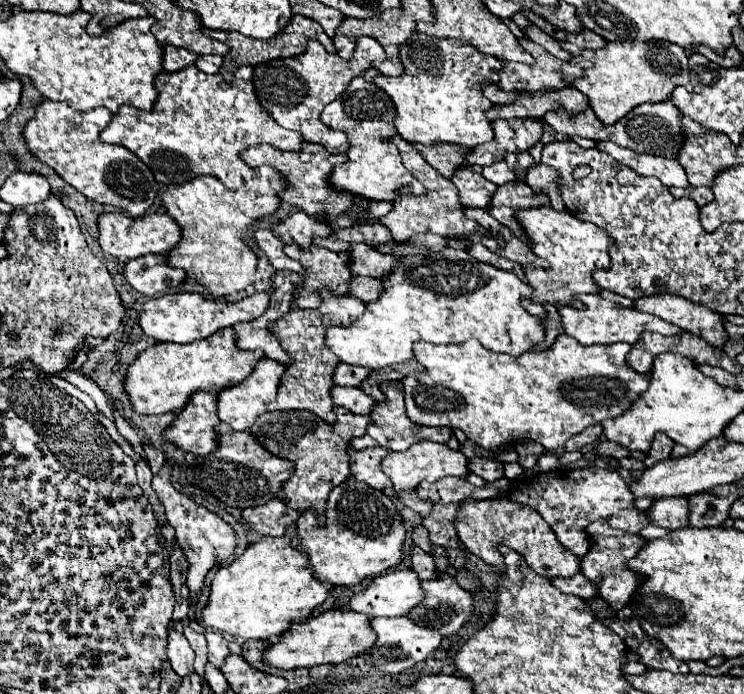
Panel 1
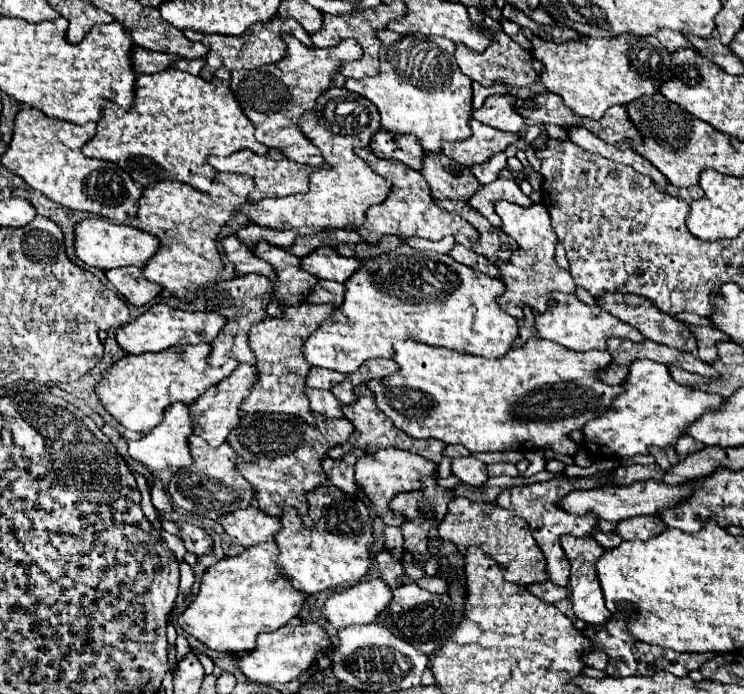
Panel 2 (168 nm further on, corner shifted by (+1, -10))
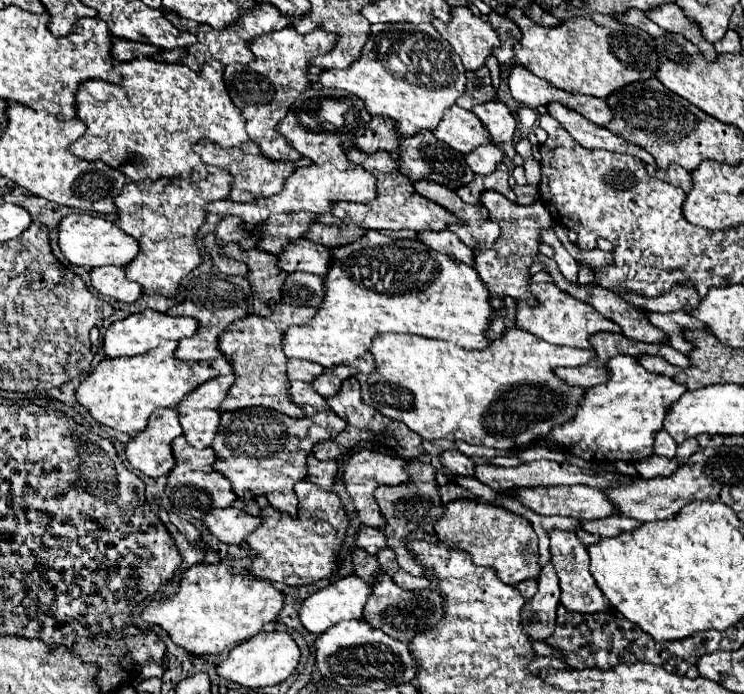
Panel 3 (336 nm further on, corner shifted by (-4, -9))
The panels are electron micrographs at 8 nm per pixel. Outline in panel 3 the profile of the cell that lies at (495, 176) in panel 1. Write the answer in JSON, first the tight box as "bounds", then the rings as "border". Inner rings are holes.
{"bounds":[465,144,505,176],"border":[[[489,144],[489,146],[479,146],[475,148],[471,154],[465,156],[467,158],[467,164],[471,166],[471,170],[479,176],[489,176],[495,172],[497,164],[503,162],[505,158],[505,152],[495,146],[495,144]]]}

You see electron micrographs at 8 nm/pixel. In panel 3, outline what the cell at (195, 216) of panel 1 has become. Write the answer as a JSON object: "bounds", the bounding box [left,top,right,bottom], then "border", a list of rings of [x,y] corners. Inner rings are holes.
{"bounds":[115,164,233,296],"border":[[[203,164],[191,178],[159,178],[155,182],[127,184],[123,194],[115,198],[119,206],[119,226],[141,246],[135,262],[125,268],[127,278],[141,284],[145,290],[177,296],[183,278],[187,278],[193,268],[201,266],[195,234],[205,224],[205,204],[211,200],[225,200],[233,184],[231,178],[227,170]]]}

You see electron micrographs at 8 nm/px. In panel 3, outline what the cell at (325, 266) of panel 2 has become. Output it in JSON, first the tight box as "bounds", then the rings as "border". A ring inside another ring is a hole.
{"bounds":[279,240,333,276],"border":[[[311,240],[295,242],[295,246],[287,246],[285,254],[279,256],[279,266],[287,272],[311,272],[325,276],[333,262],[333,250]]]}

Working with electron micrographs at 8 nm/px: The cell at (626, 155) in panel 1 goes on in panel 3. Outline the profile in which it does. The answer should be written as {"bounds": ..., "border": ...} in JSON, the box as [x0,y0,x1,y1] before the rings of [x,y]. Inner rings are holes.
{"bounds":[547,102,655,166],"border":[[[553,102],[553,106],[547,108],[549,114],[553,118],[559,120],[559,124],[583,146],[583,148],[603,148],[609,152],[619,152],[619,154],[629,154],[635,156],[639,160],[643,160],[645,164],[655,166],[655,160],[651,158],[651,154],[647,154],[645,150],[639,150],[639,146],[615,136],[611,130],[603,128],[603,126],[595,126],[593,122],[587,122],[581,114],[577,114],[575,110],[567,110],[565,106],[559,106],[559,102]]]}

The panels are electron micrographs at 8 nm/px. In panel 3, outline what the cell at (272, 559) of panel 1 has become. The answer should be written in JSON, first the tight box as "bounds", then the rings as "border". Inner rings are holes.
{"bounds":[141,560,285,656],"border":[[[221,560],[217,564],[195,564],[191,566],[181,580],[179,592],[173,598],[153,600],[141,614],[147,624],[159,624],[177,646],[183,646],[187,652],[205,656],[217,654],[223,650],[233,650],[233,646],[253,638],[263,632],[263,626],[273,622],[285,604],[285,594],[277,590],[269,580],[253,578],[251,574],[235,574],[231,560]]]}

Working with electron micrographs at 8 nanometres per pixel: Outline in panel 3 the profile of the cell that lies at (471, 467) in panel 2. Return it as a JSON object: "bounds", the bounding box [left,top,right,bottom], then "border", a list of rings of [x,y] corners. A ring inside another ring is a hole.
{"bounds":[441,450,475,476],"border":[[[447,450],[441,454],[441,464],[457,476],[475,476],[475,462],[459,450]]]}

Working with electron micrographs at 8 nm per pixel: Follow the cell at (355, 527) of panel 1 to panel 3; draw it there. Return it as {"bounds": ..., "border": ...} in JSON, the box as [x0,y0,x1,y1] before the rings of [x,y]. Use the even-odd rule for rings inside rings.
{"bounds":[247,480,349,586],"border":[[[309,480],[299,482],[295,486],[295,494],[299,498],[297,518],[271,508],[267,498],[257,498],[257,504],[261,506],[263,526],[247,536],[247,546],[255,550],[251,572],[257,578],[267,578],[271,582],[287,586],[305,586],[335,576],[341,564],[339,550],[347,536],[349,516],[335,492],[325,492]]]}

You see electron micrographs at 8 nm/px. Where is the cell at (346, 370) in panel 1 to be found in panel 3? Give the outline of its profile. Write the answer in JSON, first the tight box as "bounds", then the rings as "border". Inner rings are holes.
{"bounds":[287,360,323,382],"border":[[[289,360],[289,364],[287,364],[287,376],[289,376],[289,380],[313,382],[319,374],[323,374],[323,368],[321,368],[317,362]]]}

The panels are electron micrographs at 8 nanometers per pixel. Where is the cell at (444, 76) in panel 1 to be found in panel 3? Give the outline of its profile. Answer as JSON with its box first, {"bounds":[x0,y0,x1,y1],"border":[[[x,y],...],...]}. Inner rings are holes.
{"bounds":[319,24,467,138],"border":[[[371,24],[363,58],[347,70],[323,70],[319,82],[357,94],[373,116],[393,118],[399,134],[409,138],[421,130],[435,130],[445,110],[465,94],[467,76],[461,58],[433,24]]]}

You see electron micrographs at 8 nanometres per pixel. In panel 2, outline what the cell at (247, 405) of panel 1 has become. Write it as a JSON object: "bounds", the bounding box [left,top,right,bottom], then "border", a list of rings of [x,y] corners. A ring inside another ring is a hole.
{"bounds":[190,363,258,447],"border":[[[240,363],[230,377],[222,379],[222,383],[210,387],[204,395],[200,395],[192,405],[190,405],[190,417],[194,419],[194,433],[200,435],[210,447],[218,447],[226,441],[228,433],[236,427],[238,417],[240,417],[240,403],[242,399],[250,393],[250,387],[258,379],[258,373],[254,371],[252,365]]]}

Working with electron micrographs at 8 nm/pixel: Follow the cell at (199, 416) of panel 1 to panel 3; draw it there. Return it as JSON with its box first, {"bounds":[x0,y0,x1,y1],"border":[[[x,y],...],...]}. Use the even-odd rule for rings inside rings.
{"bounds":[127,408,183,476],"border":[[[159,408],[151,414],[147,430],[127,444],[129,464],[145,476],[167,476],[175,466],[171,442],[183,434],[179,412],[175,408]]]}

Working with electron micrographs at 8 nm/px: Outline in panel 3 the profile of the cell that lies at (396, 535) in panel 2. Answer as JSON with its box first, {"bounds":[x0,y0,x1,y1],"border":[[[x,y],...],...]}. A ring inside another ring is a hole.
{"bounds":[355,528,387,554],"border":[[[361,528],[355,544],[357,548],[367,550],[369,554],[377,554],[379,550],[387,548],[387,536],[379,528]]]}

